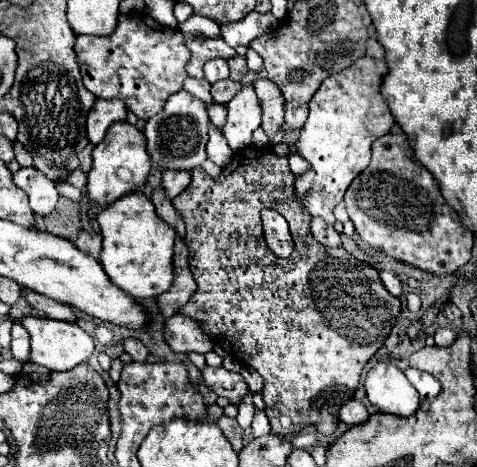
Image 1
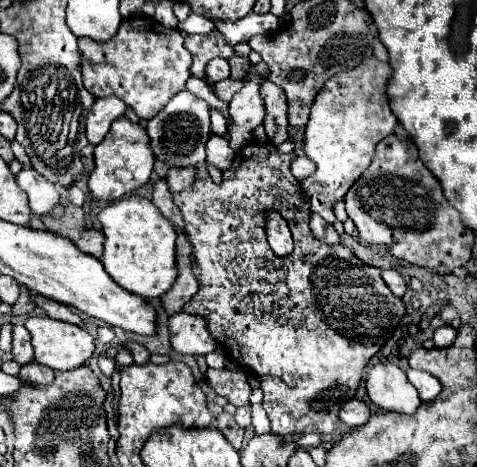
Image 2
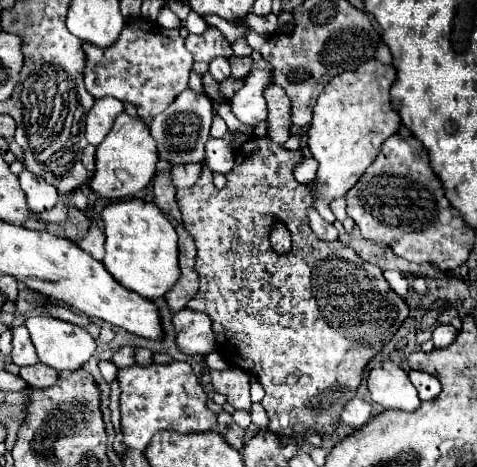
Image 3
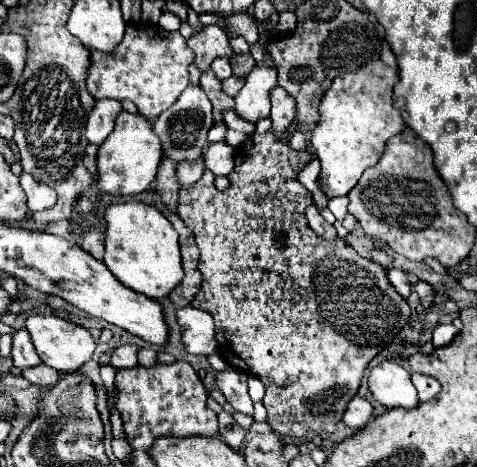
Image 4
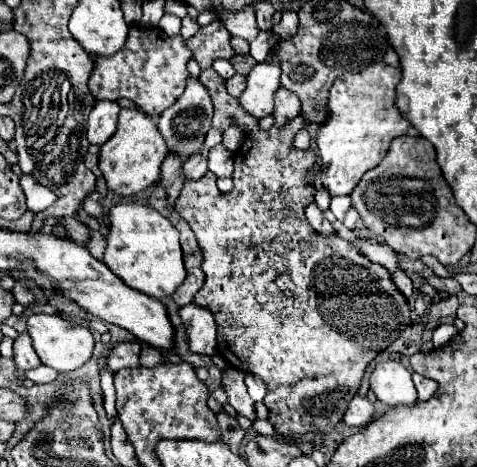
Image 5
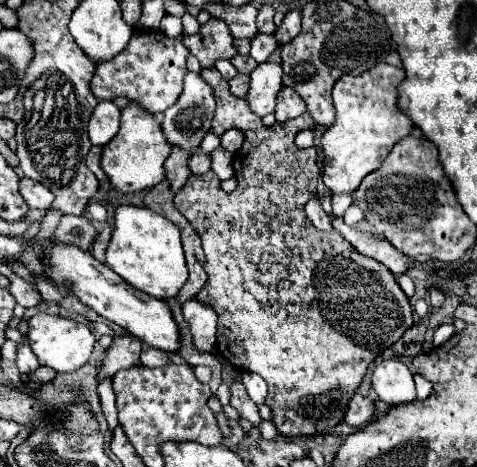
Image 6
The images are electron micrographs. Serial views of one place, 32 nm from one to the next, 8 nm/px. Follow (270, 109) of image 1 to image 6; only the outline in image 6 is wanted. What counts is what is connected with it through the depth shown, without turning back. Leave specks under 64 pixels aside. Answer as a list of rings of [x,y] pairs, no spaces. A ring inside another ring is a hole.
[[[282,88],[280,96],[276,98],[276,122],[284,124],[290,118],[296,118],[300,114],[304,114],[304,100],[292,90],[292,88]]]

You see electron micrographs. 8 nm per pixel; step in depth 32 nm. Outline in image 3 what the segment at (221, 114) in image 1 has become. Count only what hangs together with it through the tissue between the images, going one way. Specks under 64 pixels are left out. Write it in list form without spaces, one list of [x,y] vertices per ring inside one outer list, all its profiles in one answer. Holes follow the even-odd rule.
[[[214,114],[214,118],[212,118],[212,132],[210,132],[210,138],[226,138],[226,134],[228,134],[228,126],[226,126],[226,122],[222,120],[220,114]]]

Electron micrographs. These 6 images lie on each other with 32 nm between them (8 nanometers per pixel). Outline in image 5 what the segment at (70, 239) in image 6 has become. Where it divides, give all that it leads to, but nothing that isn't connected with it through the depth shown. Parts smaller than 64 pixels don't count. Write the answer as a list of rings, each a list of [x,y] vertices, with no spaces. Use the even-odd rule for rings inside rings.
[[[70,216],[64,218],[62,223],[65,227],[65,235],[70,236],[74,242],[78,242],[78,244],[84,244],[86,242],[86,238],[88,238],[88,234],[90,234],[90,230],[88,230],[88,226],[84,226],[78,218],[74,218],[74,216]]]

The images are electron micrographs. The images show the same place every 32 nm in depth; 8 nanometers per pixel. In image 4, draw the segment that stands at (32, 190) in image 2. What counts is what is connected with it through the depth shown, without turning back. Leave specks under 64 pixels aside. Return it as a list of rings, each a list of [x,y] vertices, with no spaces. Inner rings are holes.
[[[22,172],[20,176],[20,186],[26,192],[28,198],[28,210],[38,212],[38,210],[48,210],[56,204],[56,190],[48,188],[48,184],[40,184],[32,174]]]

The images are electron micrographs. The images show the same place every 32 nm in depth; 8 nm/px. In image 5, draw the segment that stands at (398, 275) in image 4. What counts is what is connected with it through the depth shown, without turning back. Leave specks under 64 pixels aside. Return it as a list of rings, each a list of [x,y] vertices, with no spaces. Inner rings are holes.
[[[402,270],[392,272],[392,282],[396,284],[396,288],[400,288],[400,292],[402,292],[406,298],[410,298],[410,296],[412,296],[412,292],[414,292],[412,280],[410,280]]]

